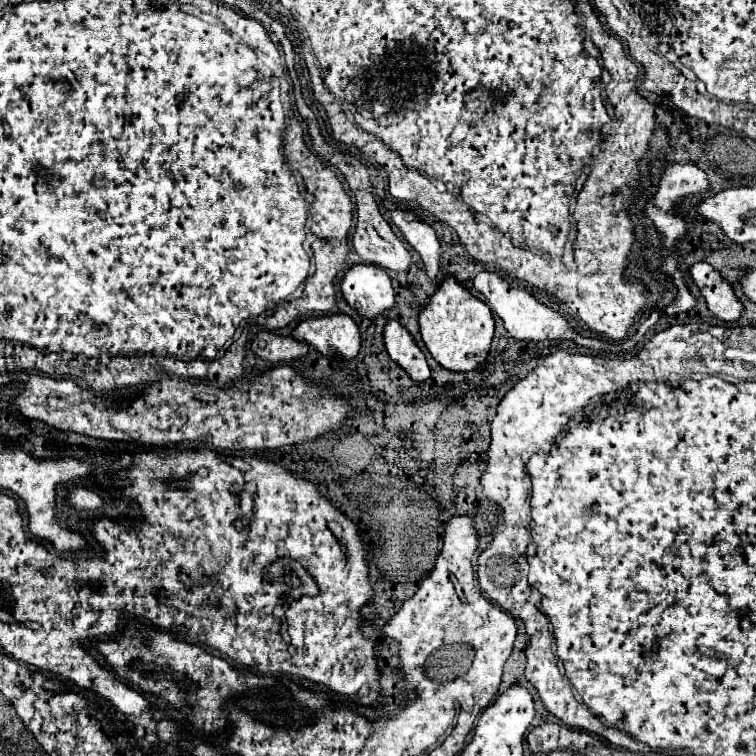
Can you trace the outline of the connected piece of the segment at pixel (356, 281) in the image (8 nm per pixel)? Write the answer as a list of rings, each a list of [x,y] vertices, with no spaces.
[[[355,265],[341,281],[345,301],[365,319],[373,321],[395,305],[389,275],[375,265]]]

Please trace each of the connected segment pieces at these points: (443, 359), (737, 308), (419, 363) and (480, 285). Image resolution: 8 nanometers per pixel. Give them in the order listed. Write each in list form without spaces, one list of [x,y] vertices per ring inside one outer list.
[[[447,277],[429,299],[427,307],[419,313],[419,327],[425,347],[443,369],[467,373],[479,367],[479,359],[487,359],[495,321],[483,301],[475,299],[465,287],[455,283],[453,277]]]
[[[695,263],[691,267],[691,275],[701,289],[707,307],[713,311],[717,319],[727,323],[735,323],[745,313],[745,305],[735,295],[733,285],[709,263]]]
[[[389,321],[385,325],[385,347],[389,357],[415,381],[415,383],[425,383],[431,377],[431,369],[425,361],[425,355],[421,353],[421,349],[415,345],[413,337],[409,335],[409,331],[397,323],[397,321]]]
[[[483,271],[479,273],[475,279],[473,279],[473,289],[485,299],[485,303],[501,317],[509,337],[513,337],[517,343],[525,343],[525,341],[533,341],[533,343],[539,343],[539,341],[545,341],[545,339],[569,339],[571,335],[571,327],[569,323],[565,321],[565,317],[543,305],[541,301],[537,301],[527,289],[519,289],[519,287],[511,287],[505,279],[501,279],[497,273],[489,273],[489,271]]]

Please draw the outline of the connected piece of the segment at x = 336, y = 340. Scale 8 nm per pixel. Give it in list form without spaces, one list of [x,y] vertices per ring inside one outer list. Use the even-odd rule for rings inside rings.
[[[347,315],[305,319],[295,327],[293,337],[309,343],[323,357],[339,355],[343,359],[355,359],[361,349],[359,329]]]

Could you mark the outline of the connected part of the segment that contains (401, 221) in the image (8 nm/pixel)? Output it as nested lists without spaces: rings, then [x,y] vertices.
[[[401,209],[393,211],[391,219],[399,227],[407,243],[421,255],[429,279],[437,279],[437,275],[441,273],[441,243],[435,235],[435,229],[423,223],[421,219],[409,221],[407,211]]]

